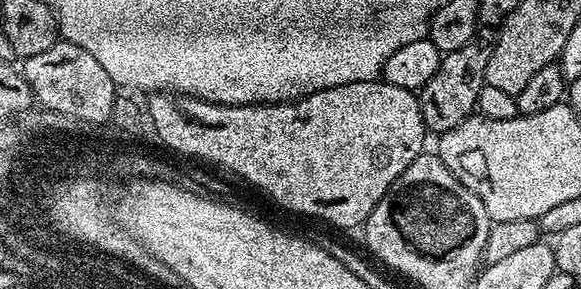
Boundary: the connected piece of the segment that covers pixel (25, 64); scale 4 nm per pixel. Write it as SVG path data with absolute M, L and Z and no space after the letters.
M57 41L45 53L22 60L21 74L31 87L39 107L68 112L79 117L83 125L107 123L113 113L117 88L105 73L105 68L90 53L85 53L81 45Z

